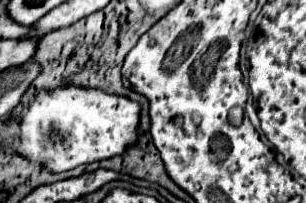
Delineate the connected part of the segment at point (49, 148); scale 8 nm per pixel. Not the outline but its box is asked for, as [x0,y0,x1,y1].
[16,85,140,173]

